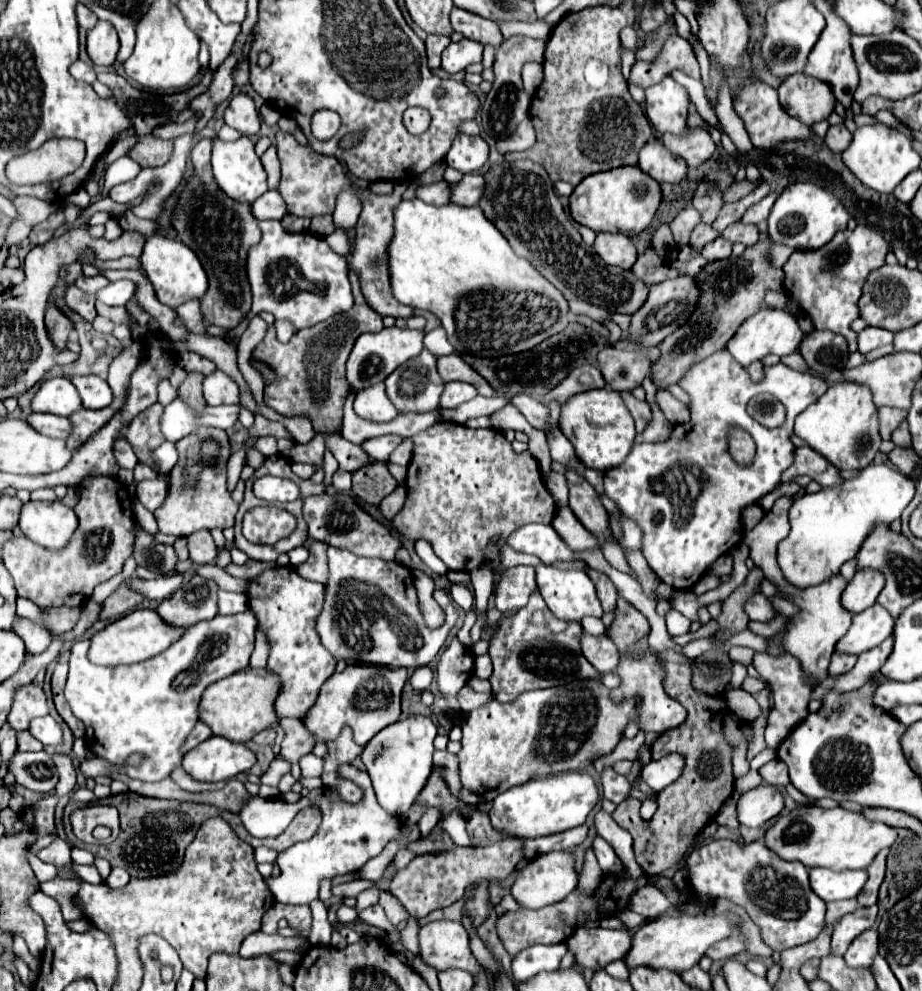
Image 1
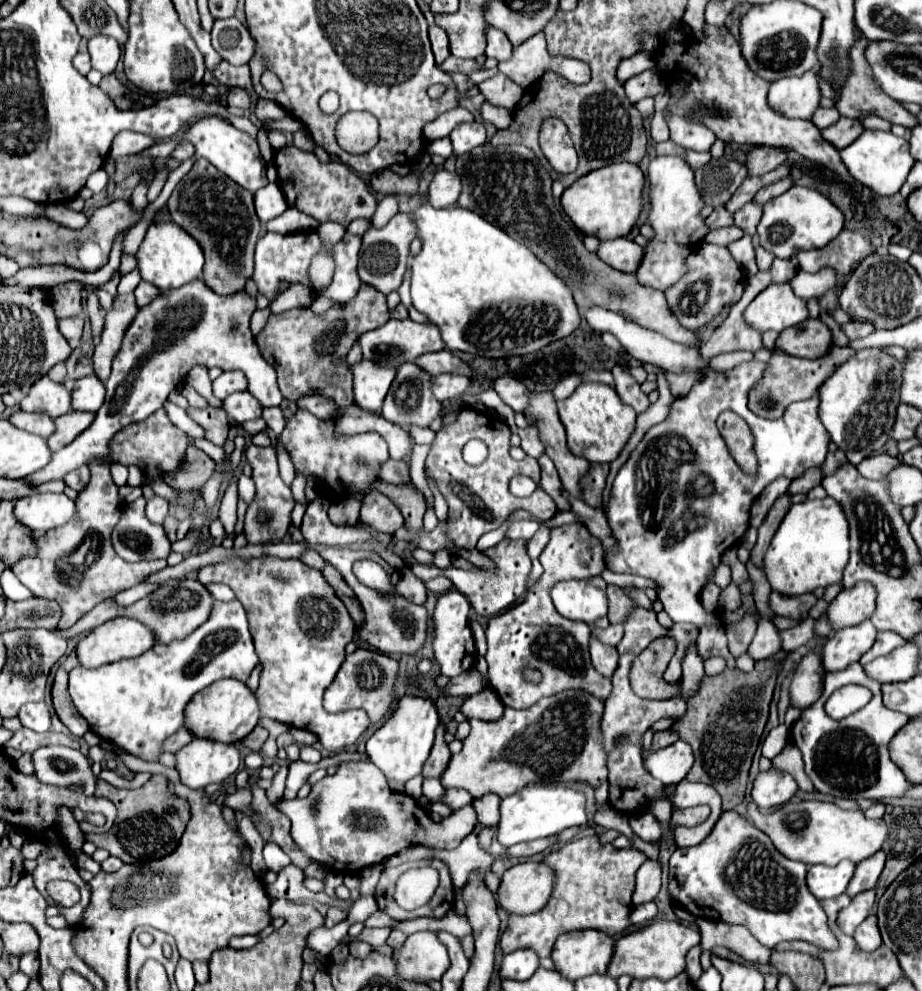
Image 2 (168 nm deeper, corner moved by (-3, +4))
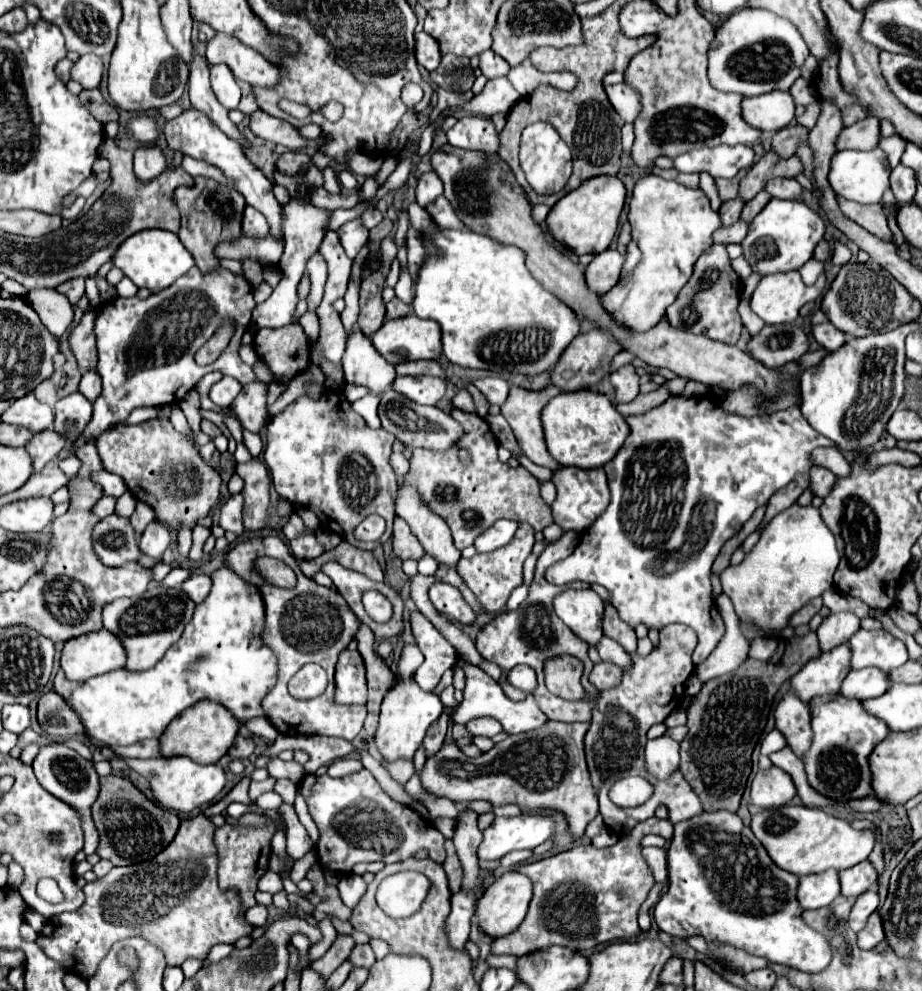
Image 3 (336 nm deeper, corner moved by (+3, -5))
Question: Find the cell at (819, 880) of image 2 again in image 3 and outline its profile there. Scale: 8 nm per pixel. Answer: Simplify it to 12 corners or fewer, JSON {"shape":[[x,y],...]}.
{"shape":[[837,870],[799,878],[803,910],[829,906],[839,896]]}

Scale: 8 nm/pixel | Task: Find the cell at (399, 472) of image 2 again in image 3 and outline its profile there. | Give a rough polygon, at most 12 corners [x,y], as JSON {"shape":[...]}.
{"shape":[[399,486],[397,514],[439,566],[457,568],[451,530],[411,486]]}

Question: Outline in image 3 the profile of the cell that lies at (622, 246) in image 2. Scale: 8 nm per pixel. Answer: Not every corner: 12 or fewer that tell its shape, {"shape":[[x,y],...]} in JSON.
{"shape":[[617,250],[595,254],[585,282],[597,294],[619,282],[623,260]]}

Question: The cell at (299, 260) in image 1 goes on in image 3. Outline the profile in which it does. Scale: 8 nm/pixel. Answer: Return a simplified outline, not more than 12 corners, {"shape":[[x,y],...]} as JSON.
{"shape":[[361,218],[345,222],[337,236],[349,258],[367,244],[369,230]]}

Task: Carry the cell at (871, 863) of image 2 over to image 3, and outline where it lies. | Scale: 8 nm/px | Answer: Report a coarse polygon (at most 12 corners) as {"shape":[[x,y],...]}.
{"shape":[[869,860],[841,870],[841,894],[859,896],[877,886]]}

